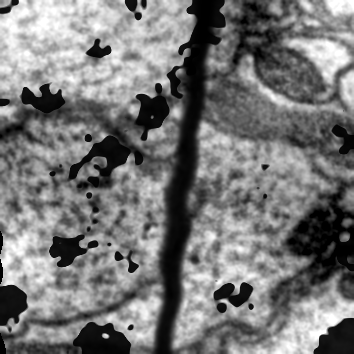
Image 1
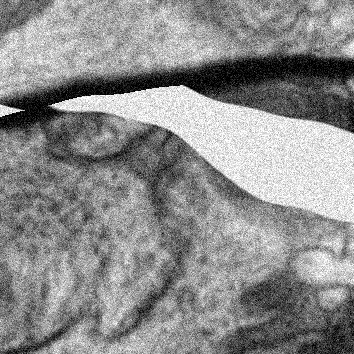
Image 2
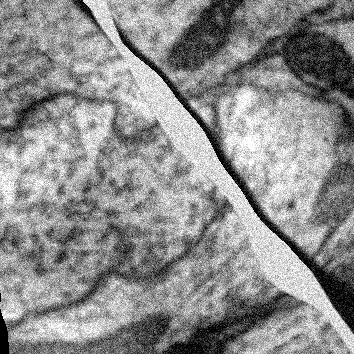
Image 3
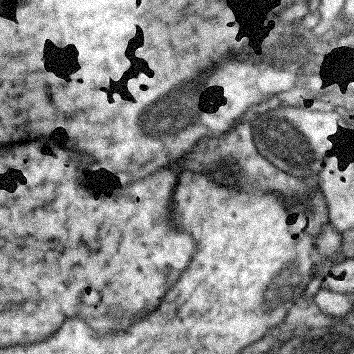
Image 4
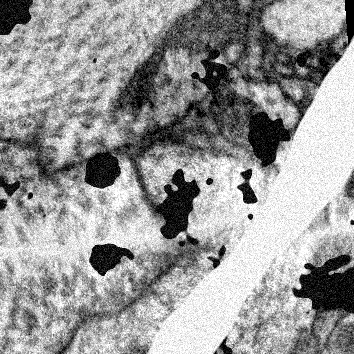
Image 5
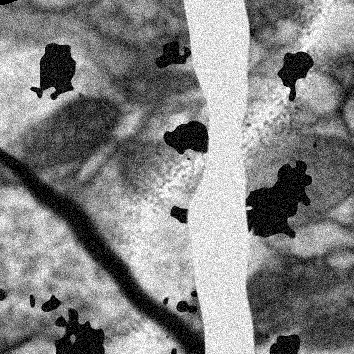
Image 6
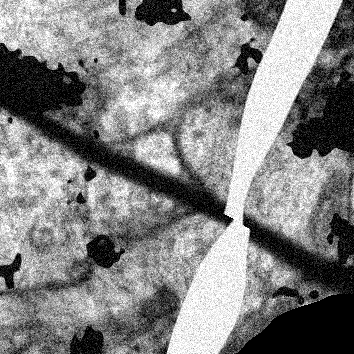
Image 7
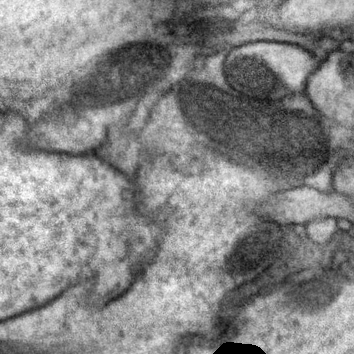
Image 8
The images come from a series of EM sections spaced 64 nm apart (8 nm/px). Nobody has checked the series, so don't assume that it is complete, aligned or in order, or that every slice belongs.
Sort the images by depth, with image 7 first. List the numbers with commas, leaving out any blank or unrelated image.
7, 5, 3, 4, 1, 2, 8, 6

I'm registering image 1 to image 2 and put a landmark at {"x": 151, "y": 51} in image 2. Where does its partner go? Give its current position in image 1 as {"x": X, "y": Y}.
{"x": 172, "y": 10}

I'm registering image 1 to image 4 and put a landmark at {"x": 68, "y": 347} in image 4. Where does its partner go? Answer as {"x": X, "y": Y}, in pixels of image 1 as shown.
{"x": 145, "y": 312}

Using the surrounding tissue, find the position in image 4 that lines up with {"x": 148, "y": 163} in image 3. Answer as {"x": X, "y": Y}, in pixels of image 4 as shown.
{"x": 123, "y": 217}

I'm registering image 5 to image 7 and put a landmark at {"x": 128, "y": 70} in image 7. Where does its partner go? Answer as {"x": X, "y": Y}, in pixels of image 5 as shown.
{"x": 86, "y": 105}

